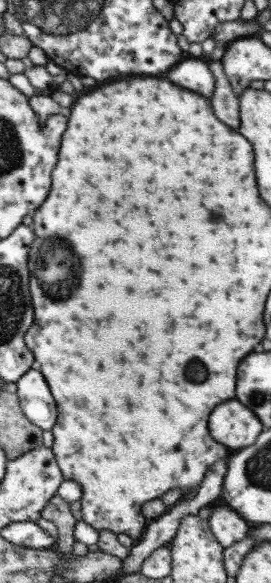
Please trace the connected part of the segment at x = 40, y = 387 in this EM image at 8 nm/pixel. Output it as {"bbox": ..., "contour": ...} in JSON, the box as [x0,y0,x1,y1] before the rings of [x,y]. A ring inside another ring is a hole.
{"bbox":[16,368,57,431],"contour":[[[33,368],[16,385],[20,408],[25,417],[42,431],[51,431],[57,420],[57,406],[43,374]]]}

